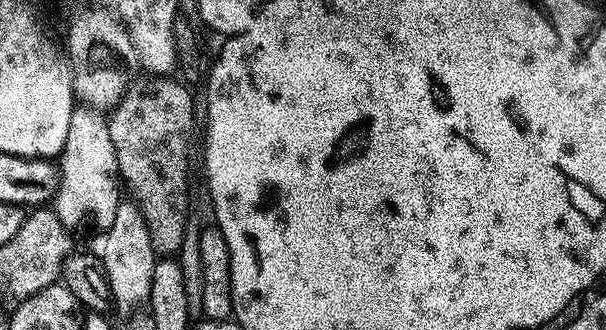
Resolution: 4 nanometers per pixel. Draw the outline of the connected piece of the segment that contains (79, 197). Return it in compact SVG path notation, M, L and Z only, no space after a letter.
M75 105L71 121L68 122L65 146L58 160L58 189L52 207L66 227L75 227L74 224L82 221L84 216L94 216L95 222L100 226L99 229L105 230L114 222L115 212L120 203L118 196L120 178L117 174L115 147L112 146L112 140L106 140L106 152L90 152L90 148L82 148L82 144L90 144L90 140L86 140L86 136L82 136L82 132L74 128L74 120L78 120L78 116L82 116L82 120L101 120L105 115L90 105Z

